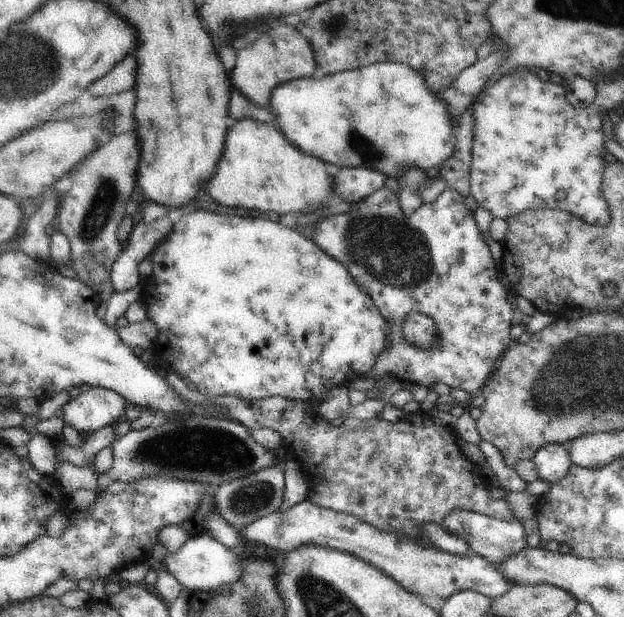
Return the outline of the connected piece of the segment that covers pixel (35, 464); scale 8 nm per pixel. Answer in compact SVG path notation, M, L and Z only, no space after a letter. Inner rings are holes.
M34 433L33 440L27 444L27 448L27 463L36 470L37 475L53 476L60 466L57 464L57 452L54 441L41 436L39 433Z

